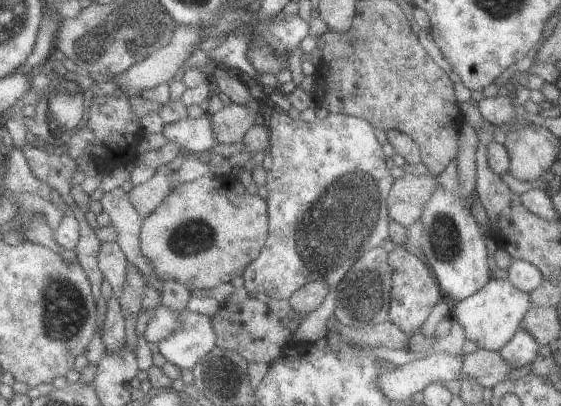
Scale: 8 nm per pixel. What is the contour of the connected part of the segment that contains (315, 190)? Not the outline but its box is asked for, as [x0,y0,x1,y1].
[242,112,393,300]

